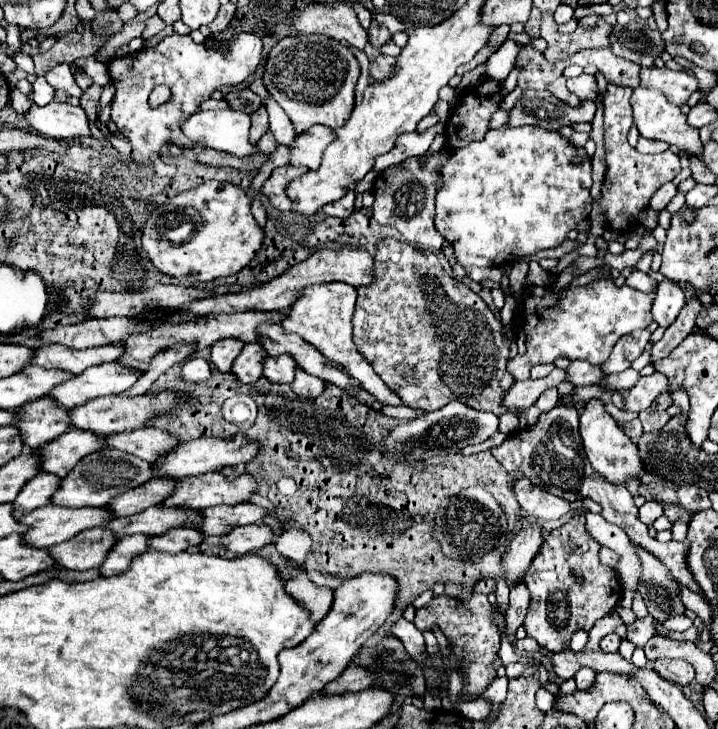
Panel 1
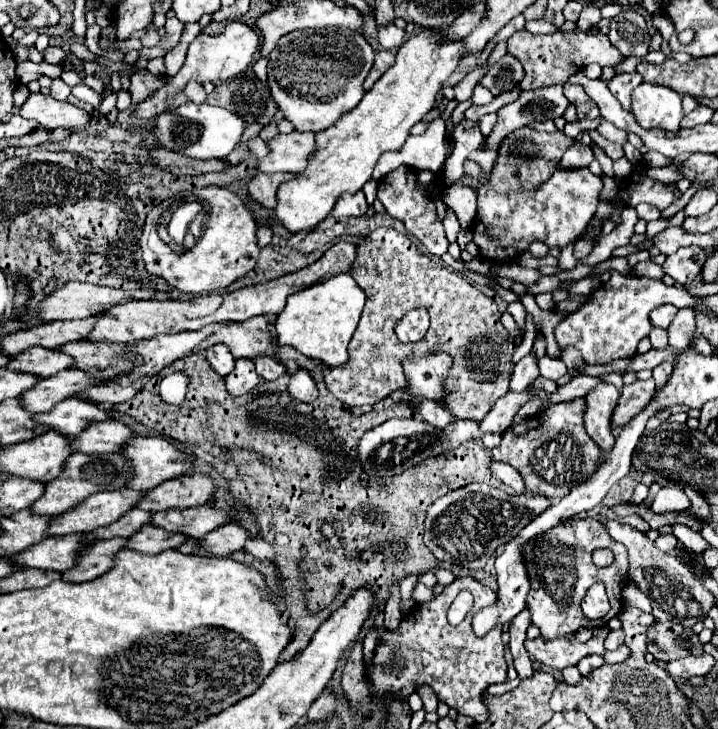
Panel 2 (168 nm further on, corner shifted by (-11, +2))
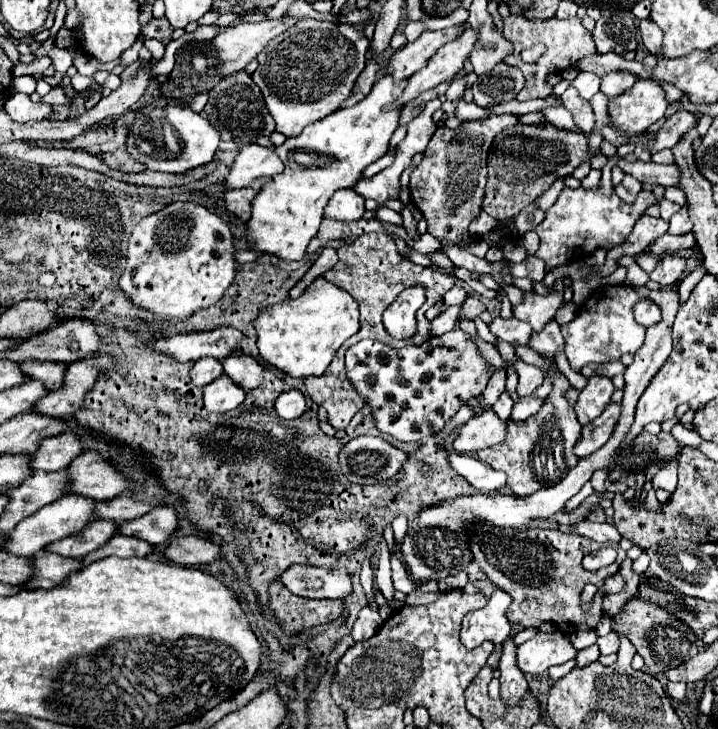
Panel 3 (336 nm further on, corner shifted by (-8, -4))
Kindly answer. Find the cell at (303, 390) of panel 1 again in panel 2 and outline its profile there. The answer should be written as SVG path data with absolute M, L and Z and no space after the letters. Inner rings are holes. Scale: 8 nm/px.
M299 369L295 375L291 375L287 393L293 401L305 399L305 403L313 403L317 399L317 385L305 369Z

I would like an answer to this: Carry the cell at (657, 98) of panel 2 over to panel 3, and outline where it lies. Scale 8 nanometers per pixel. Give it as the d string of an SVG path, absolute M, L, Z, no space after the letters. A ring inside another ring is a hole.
M638 79L626 93L610 99L608 109L616 127L628 133L642 133L664 117L668 99L660 83Z

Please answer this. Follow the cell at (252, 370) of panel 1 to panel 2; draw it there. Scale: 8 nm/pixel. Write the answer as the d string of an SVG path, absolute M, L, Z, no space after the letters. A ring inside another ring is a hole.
M239 359L235 363L235 369L225 377L225 387L233 397L249 393L257 383L259 377L255 375L255 365L251 359Z

